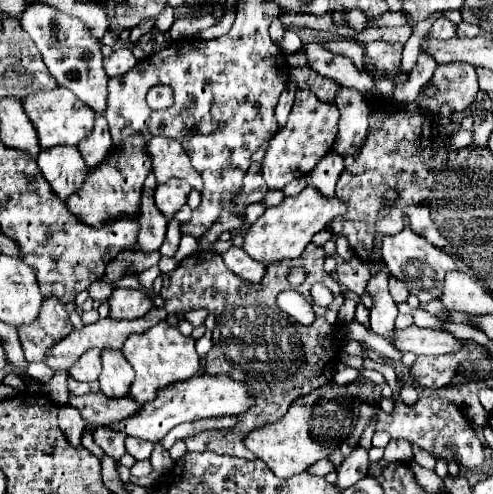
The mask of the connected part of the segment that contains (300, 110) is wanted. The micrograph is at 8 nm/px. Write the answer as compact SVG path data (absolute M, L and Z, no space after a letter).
M308 89L296 91L294 110L288 116L286 126L270 140L262 158L262 176L268 190L282 190L290 180L308 174L316 162L332 148L338 134L338 108L336 104L322 102Z

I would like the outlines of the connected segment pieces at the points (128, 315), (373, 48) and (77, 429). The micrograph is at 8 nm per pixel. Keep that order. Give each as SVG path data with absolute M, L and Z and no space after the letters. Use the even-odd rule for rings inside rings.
M118 288L110 296L110 318L114 320L134 320L142 318L152 308L152 298L140 290L130 288ZM114 302L114 312L112 312Z
M384 40L370 42L366 48L368 62L374 66L378 74L390 74L400 66L402 60L402 46L400 44L390 44Z
M62 406L58 412L58 424L60 430L66 434L66 438L70 440L70 444L78 446L82 440L82 428L84 428L84 418L80 416L80 412L72 406Z

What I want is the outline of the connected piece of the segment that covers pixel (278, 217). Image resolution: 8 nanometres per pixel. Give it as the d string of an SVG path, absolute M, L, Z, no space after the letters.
M306 186L300 194L290 196L286 200L282 200L282 204L268 208L264 212L264 216L258 218L256 224L250 226L250 230L244 236L244 250L258 262L262 264L272 264L272 262L280 262L284 258L298 258L304 248L308 246L308 242L312 240L312 236L320 230L324 230L336 216L342 216L346 212L346 202L332 196L324 196L320 190L316 190L314 186Z

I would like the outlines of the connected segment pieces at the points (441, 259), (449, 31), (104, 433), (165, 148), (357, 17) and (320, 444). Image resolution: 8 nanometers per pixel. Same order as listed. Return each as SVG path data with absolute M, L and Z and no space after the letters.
M408 228L402 230L396 236L386 236L382 242L382 256L384 256L384 264L390 268L390 274L398 280L402 280L410 294L418 296L418 300L422 304L436 300L442 294L442 284L444 284L444 276L446 272L458 270L456 262L442 252L440 248L432 246L430 242L426 242L422 236L410 232Z
M438 18L430 30L432 38L440 38L440 40L448 40L452 36L456 36L456 24L452 24L446 18Z
M98 426L96 432L94 432L94 440L96 444L108 454L112 456L114 460L120 460L122 454L126 454L126 448L124 448L124 438L122 432L114 432L110 426Z
M154 136L148 140L146 152L152 160L152 170L156 174L158 184L164 184L170 178L182 178L190 182L194 190L202 192L202 176L192 168L190 158L186 156L178 140Z
M342 8L340 12L346 14L346 26L356 30L356 32L362 32L368 28L368 16L364 14L358 14L358 8Z
M326 384L312 390L306 396L296 398L282 420L276 424L258 428L244 438L244 446L252 450L278 478L290 478L306 472L314 462L326 458L342 440L348 440L352 432L354 398L346 392L346 386Z

